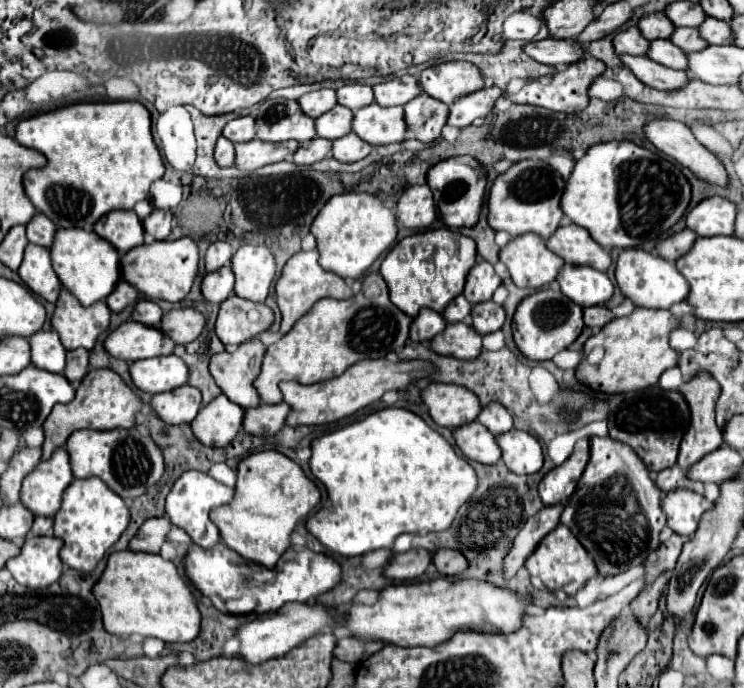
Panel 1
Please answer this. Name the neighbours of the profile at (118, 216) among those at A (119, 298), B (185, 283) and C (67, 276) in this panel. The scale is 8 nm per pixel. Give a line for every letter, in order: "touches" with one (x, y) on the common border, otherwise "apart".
A: apart
B: touches (133, 248)
C: touches (107, 241)

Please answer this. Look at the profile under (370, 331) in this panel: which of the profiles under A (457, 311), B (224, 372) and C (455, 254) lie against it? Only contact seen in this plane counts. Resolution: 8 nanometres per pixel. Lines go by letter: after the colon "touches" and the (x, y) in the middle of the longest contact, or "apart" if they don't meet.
A: apart
B: touches (257, 376)
C: touches (389, 296)

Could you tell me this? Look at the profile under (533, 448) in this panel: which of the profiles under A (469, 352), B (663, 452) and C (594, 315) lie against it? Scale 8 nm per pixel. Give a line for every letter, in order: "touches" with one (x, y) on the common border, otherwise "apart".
A: apart
B: apart
C: apart

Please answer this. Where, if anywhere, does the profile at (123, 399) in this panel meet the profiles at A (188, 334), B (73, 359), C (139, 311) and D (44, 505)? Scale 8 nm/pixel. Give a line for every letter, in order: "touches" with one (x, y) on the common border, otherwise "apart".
A: apart
B: touches (82, 377)
C: apart
D: touches (52, 453)

